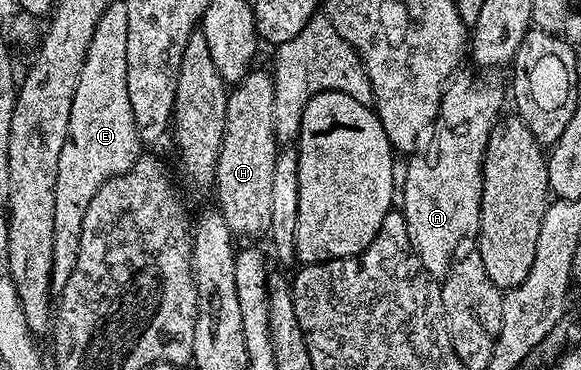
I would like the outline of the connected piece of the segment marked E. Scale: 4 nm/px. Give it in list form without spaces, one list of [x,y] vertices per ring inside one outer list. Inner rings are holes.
[[[101,26],[95,31],[91,49],[87,51],[87,60],[79,75],[77,94],[73,98],[73,106],[69,114],[69,134],[61,150],[61,158],[57,162],[57,190],[53,214],[53,270],[51,271],[51,287],[55,290],[63,289],[65,282],[69,282],[69,274],[73,274],[73,266],[77,266],[77,250],[81,246],[81,226],[85,222],[85,210],[89,210],[89,202],[93,202],[93,194],[97,194],[97,190],[101,190],[101,186],[105,186],[109,178],[129,171],[141,155],[139,131],[133,122],[133,110],[129,106],[125,66],[126,37],[126,27],[111,29]]]

